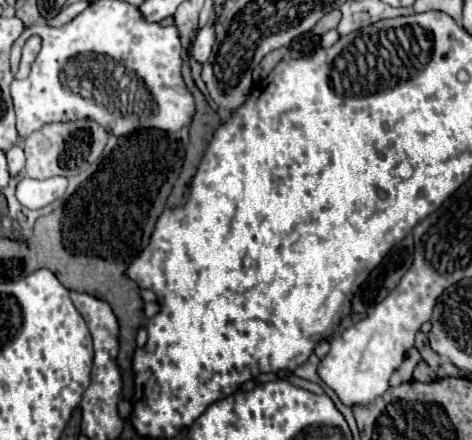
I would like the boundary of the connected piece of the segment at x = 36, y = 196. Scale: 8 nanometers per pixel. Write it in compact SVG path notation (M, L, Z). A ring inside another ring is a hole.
M22 177L16 187L16 197L28 209L42 209L48 203L56 201L66 191L66 185L66 177L50 177L42 181Z

